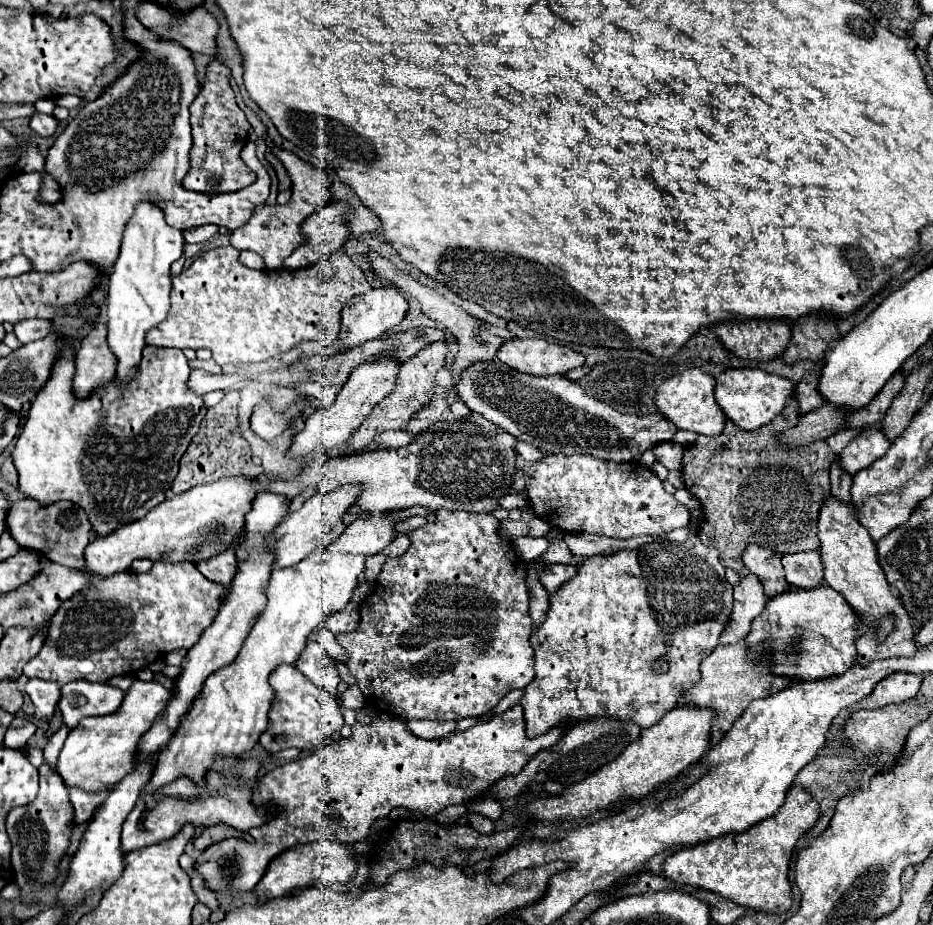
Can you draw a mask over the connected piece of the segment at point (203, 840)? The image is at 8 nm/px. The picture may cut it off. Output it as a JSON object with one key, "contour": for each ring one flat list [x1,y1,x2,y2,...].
{"contour":[[215,824,215,826,203,828,203,832,197,838,193,838,193,846,197,850,205,850,209,844,223,840,223,838,229,838,229,836,233,836,233,838,241,836,245,840,251,840,251,836,247,832,239,832,239,830,235,830,233,826,227,826,227,824]]}

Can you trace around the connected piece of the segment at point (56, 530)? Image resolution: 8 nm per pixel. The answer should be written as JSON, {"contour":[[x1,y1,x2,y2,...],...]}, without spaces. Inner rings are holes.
{"contour":[[23,498,15,504,11,504,9,514,7,514,7,528,11,530,11,536,15,538,15,542,19,546,43,550,43,554,49,560,69,566,69,568,81,568,81,554,91,538,91,524,87,522,87,514,83,514,83,510,79,506,75,506,73,502,51,502,51,506,39,506,39,502,35,502,33,498]]}

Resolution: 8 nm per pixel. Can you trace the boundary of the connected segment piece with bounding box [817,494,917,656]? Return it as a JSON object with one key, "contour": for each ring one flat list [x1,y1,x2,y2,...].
{"contour":[[829,494,823,500,823,506,819,510,819,542,821,542,821,562,825,566,825,582,841,592,847,602,859,612,861,616,867,616,869,620,877,620,889,612,897,614,897,624,895,632,891,632,883,644,875,644,873,638,863,636,863,644,871,644,873,650,877,650,879,656,911,656,915,654,917,646,913,642,913,628,909,622,907,610,903,610,903,604,897,600,895,592,891,592,891,586,887,584,887,578,879,566,877,560,877,548,873,540,867,534,867,528,863,528,855,516,855,506,853,502,841,502,837,496]]}

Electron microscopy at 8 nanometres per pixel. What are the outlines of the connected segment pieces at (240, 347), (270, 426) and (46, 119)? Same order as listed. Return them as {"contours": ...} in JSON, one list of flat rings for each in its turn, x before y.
{"contours":[[[233,246,213,248,203,252,187,270,173,278,171,310,159,326,147,332,145,342,181,350,207,348,213,352,213,360,219,366,229,362,270,362,270,369,289,368,301,354,309,358,316,356,319,366,323,366,325,358,329,358,325,356,333,354,318,353,317,349,325,350,325,347,331,347,338,341,343,306,353,296,365,294,367,290,371,290,371,282,367,280,363,268,357,266,343,248,323,262,301,270,253,270,237,260]],[[263,398,255,406,255,410,251,414,251,420,249,420,251,422,251,430,259,438,263,438,265,442,271,442,271,440,275,440,277,436,281,436,289,428,289,420,293,420,295,416,299,416,307,404,309,404,307,400,299,398,287,410,277,412,273,408,273,402,269,398]],[[33,114,31,120,29,120,29,128,37,134,37,136,43,136,43,138,49,138,55,134,57,130,57,120,53,116,47,116,47,114]]]}

